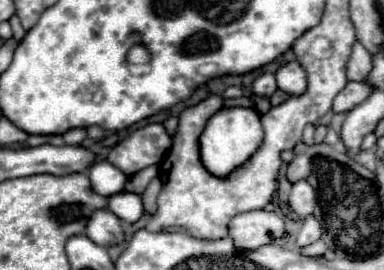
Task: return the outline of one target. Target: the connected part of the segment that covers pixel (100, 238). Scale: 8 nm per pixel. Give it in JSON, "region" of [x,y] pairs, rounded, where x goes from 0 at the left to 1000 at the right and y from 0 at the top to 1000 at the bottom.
{"region":[[[255,778],[245,807],[234,807],[224,837],[224,874],[255,911],[292,911],[323,896],[323,852],[307,800],[286,778]]]}

